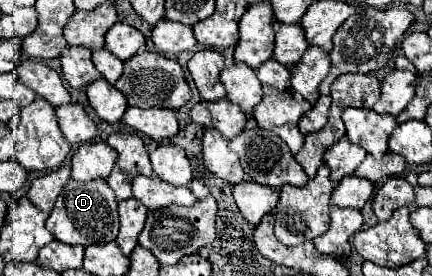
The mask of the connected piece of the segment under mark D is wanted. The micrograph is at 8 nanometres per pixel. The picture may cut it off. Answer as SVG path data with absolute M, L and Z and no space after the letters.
M68 180L60 198L46 220L46 228L52 236L64 244L96 244L96 242L114 242L118 234L118 202L114 190L106 184L106 180L90 180L76 182Z

